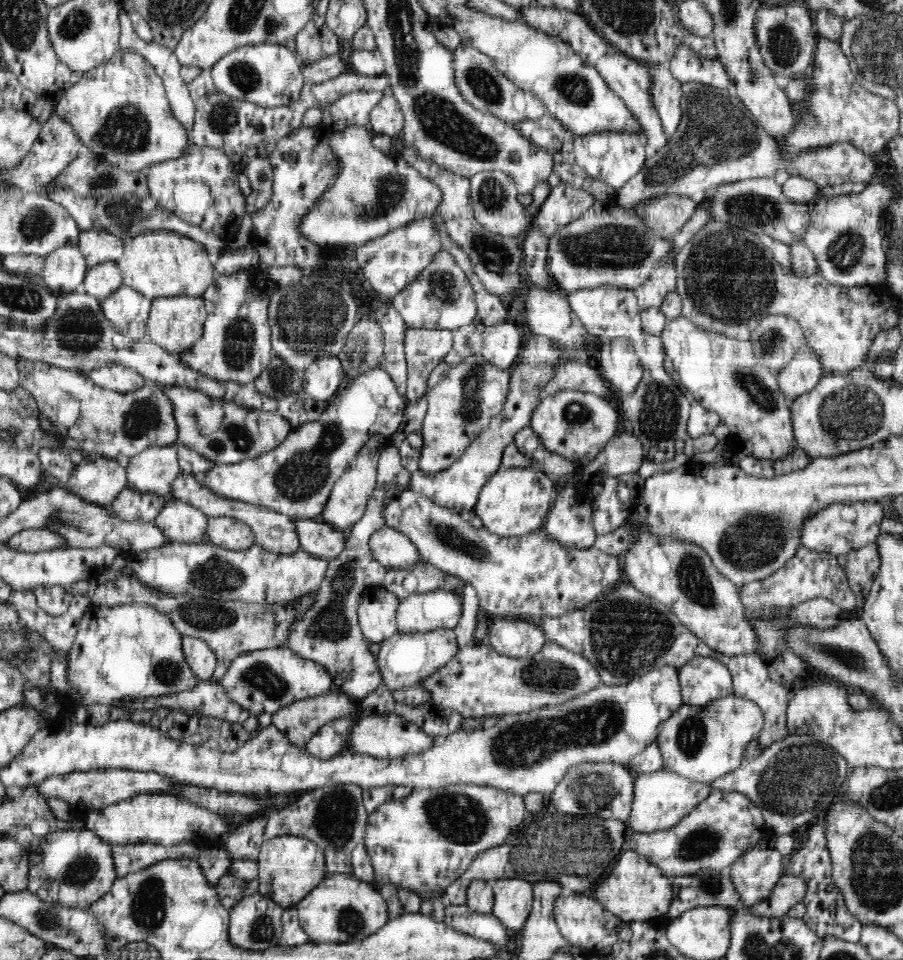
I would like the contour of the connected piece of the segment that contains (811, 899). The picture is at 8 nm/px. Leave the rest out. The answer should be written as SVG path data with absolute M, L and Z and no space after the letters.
M820 817L810 824L806 844L789 856L788 868L784 870L784 875L796 876L806 881L808 890L806 890L802 902L806 907L803 920L821 939L833 936L846 942L859 942L863 925L848 911L844 897L836 889L832 879L832 858L824 817Z

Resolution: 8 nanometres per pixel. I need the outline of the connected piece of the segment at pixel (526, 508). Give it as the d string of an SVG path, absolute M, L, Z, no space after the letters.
M528 466L498 469L482 487L474 512L482 520L483 528L492 534L524 536L543 529L554 502L556 487L542 470Z

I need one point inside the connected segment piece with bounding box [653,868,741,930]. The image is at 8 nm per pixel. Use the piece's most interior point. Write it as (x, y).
(708, 887)

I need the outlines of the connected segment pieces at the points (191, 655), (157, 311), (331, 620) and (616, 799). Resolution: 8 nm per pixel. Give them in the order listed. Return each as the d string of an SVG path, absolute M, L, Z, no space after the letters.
M184 636L182 640L184 655L195 675L199 676L202 682L210 681L217 666L215 653L202 639Z
M182 295L155 298L149 313L147 339L170 353L179 355L179 352L189 349L203 335L203 326L207 317L203 297Z
M389 444L380 453L377 471L376 489L368 502L364 517L354 527L345 531L346 546L343 552L328 561L323 583L316 590L318 598L307 614L294 624L290 642L286 646L300 657L323 664L331 673L335 692L339 691L360 699L374 692L376 687L382 683L378 663L369 653L370 642L365 642L358 622L357 608L365 589L383 587L402 600L405 596L416 594L416 592L422 594L422 592L432 592L438 589L460 594L466 583L457 576L442 572L432 563L420 562L410 567L406 576L406 570L400 569L400 572L396 572L376 561L369 547L369 538L374 531L384 528L384 516L381 515L382 506L389 500L389 497L399 494L403 489L408 489L411 478L411 472L402 464L399 448L393 444Z
M600 761L568 763L567 771L556 788L550 792L550 809L568 816L599 816L602 820L625 822L633 803L634 771L628 764Z

